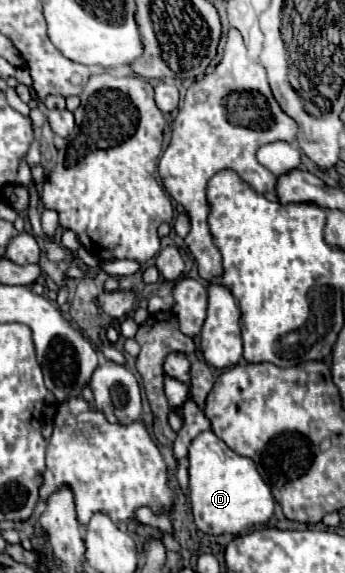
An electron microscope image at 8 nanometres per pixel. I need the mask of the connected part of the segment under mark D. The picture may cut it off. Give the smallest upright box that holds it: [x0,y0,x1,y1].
[189,431,275,535]

